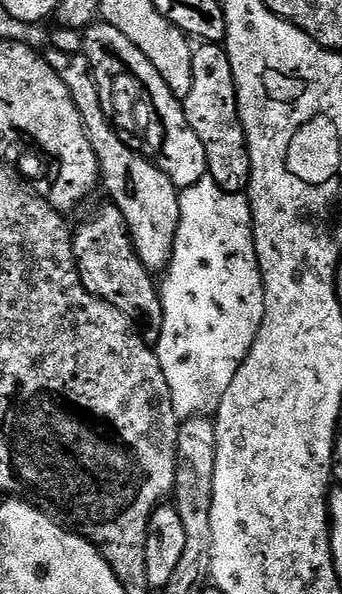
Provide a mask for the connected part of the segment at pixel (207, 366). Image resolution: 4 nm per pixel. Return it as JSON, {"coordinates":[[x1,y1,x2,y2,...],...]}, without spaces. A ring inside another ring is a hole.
{"coordinates":[[210,177,183,188,180,191,180,220,178,221,178,233,172,250,172,260,168,262,162,278,158,283,160,308,162,309,162,329,155,336,154,350,158,361,162,365,162,377,166,377,166,385,170,389,170,401,174,405,174,413,177,419,181,421,197,417,215,416,226,389,230,389,230,381,234,381,240,364,244,362,244,358,250,353,258,329,264,320,264,282,260,276,260,266,256,260,256,246,252,236,252,204,248,202,247,194,226,193]]}

